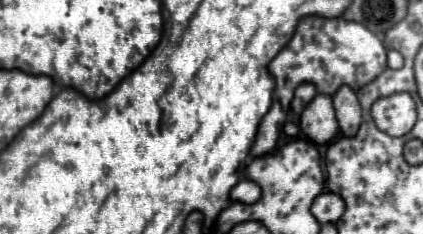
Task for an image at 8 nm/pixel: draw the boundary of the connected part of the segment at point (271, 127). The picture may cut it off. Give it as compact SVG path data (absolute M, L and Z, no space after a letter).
M273 101L269 113L263 117L263 121L261 121L261 125L259 125L257 139L255 139L253 147L251 147L251 155L253 155L253 157L261 157L261 155L269 153L269 151L275 147L277 137L279 137L279 133L281 133L281 127L283 127L283 123L285 123L285 117L287 117L287 115L285 115L285 111L281 109L279 101Z

